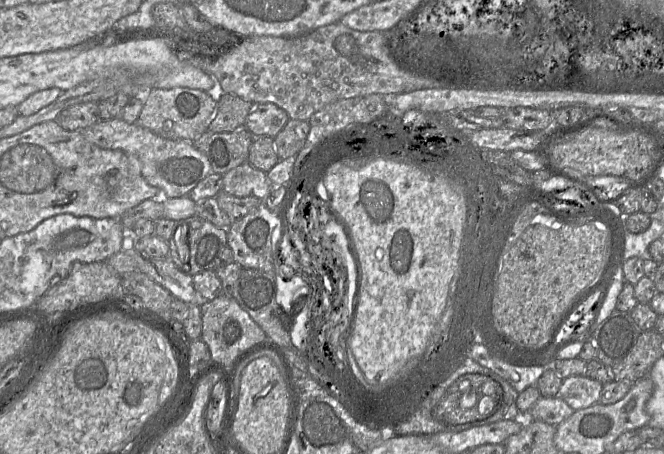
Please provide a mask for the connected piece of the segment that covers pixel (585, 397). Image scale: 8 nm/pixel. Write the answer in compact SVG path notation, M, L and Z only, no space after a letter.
M585 375L569 376L563 379L557 396L575 411L598 403L602 387L602 383Z

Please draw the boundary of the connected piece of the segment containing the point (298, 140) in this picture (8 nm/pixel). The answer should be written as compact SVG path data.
M289 119L284 128L273 138L279 160L296 156L304 146L309 130L308 121Z

